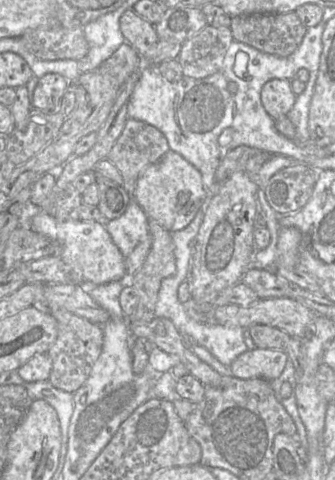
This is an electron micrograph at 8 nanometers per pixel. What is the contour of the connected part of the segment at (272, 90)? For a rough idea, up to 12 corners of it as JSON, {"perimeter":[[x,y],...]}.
{"perimeter":[[287,79],[261,89],[266,112],[277,120],[292,109],[296,94]]}

